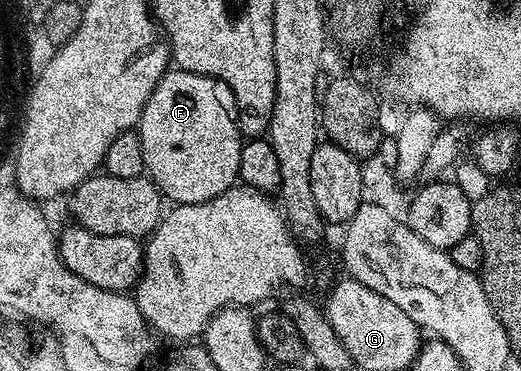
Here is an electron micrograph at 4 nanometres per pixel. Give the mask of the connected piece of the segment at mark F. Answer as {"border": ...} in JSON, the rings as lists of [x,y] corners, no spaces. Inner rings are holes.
{"border":[[[167,70],[156,89],[152,89],[136,130],[144,149],[145,174],[158,184],[171,204],[212,201],[212,197],[220,197],[220,193],[239,182],[244,136],[238,130],[234,95],[224,81]]]}

